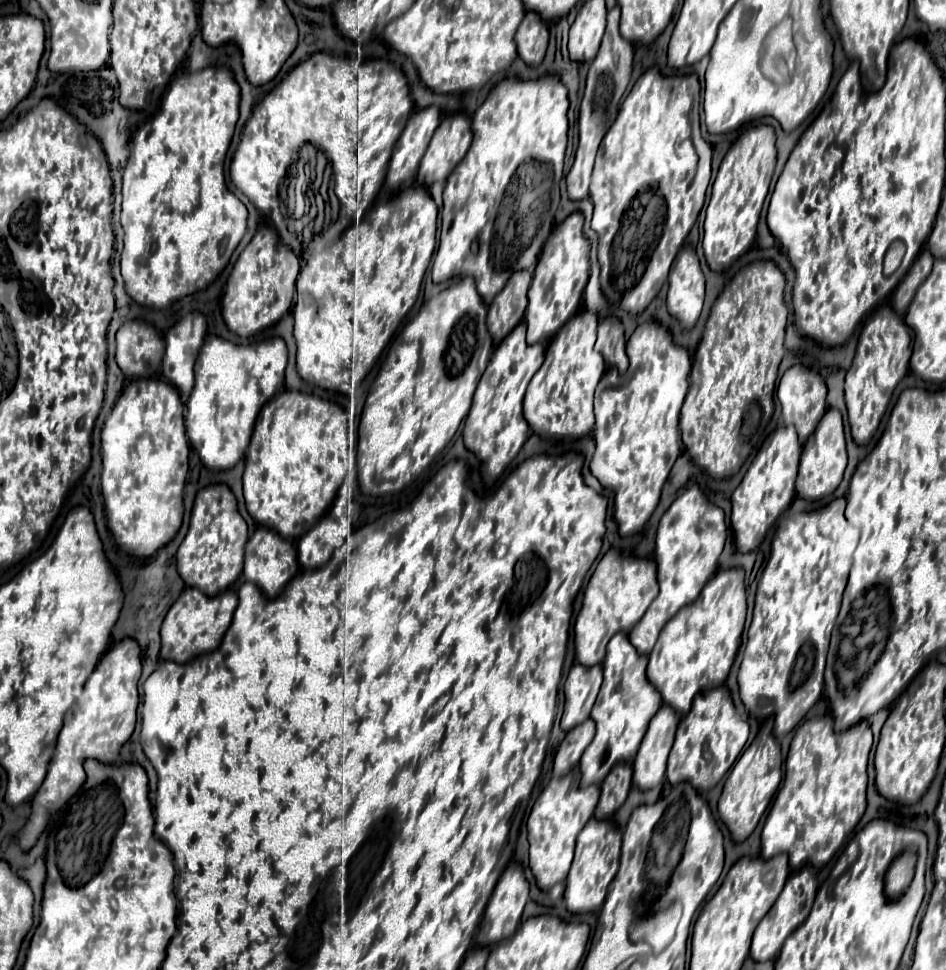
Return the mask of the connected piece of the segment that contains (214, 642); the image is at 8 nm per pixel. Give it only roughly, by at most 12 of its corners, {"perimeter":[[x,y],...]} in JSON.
{"perimeter":[[186,588],[160,636],[164,660],[220,646],[238,596]]}

